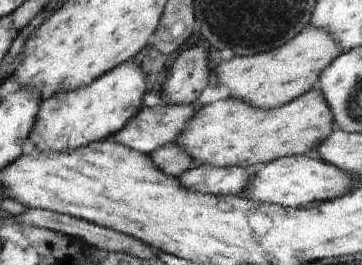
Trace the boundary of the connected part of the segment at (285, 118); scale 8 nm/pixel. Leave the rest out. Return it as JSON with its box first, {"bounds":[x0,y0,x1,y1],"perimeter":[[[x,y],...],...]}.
{"bounds":[176,88,334,169],"perimeter":[[[312,88],[289,104],[274,109],[253,108],[231,97],[201,106],[177,137],[176,144],[201,165],[255,169],[281,157],[312,155],[334,128],[322,92]]]}

